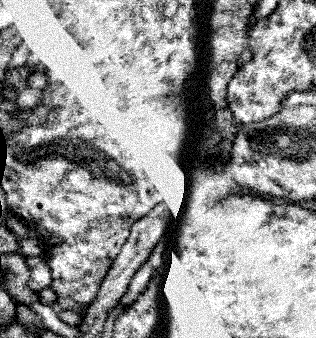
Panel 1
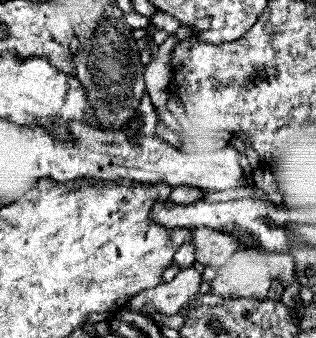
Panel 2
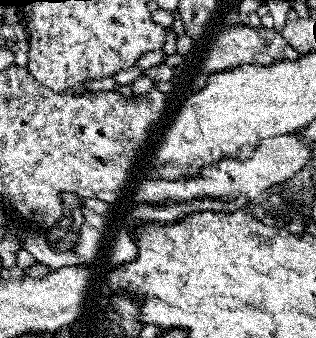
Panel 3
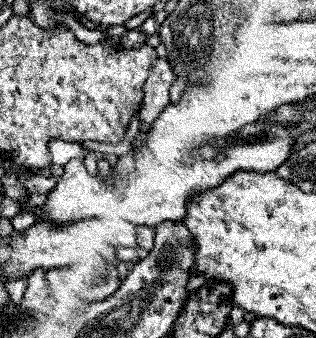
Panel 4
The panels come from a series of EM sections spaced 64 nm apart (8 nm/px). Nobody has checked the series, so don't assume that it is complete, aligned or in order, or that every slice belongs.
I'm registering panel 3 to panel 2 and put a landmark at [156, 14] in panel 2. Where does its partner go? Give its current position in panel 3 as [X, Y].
[142, 67]

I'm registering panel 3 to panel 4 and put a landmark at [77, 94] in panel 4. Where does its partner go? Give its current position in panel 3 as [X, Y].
[79, 141]

